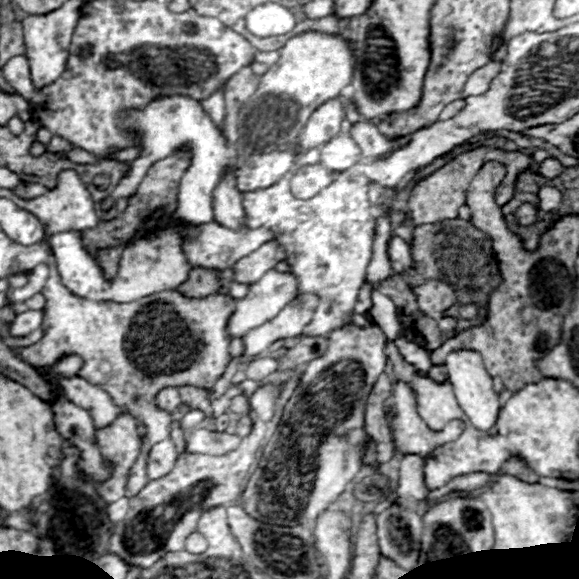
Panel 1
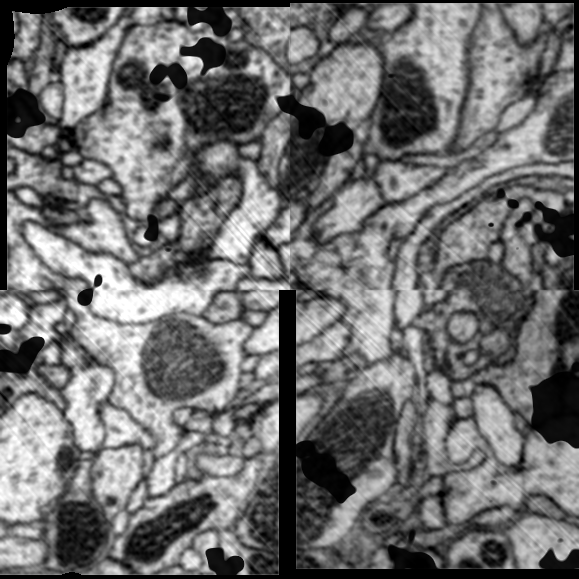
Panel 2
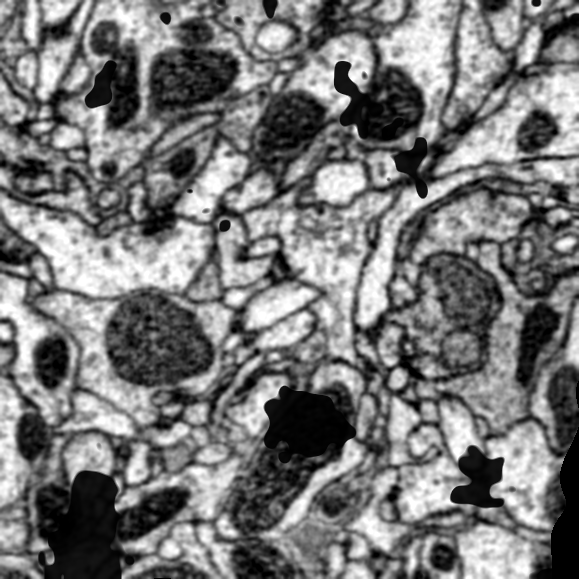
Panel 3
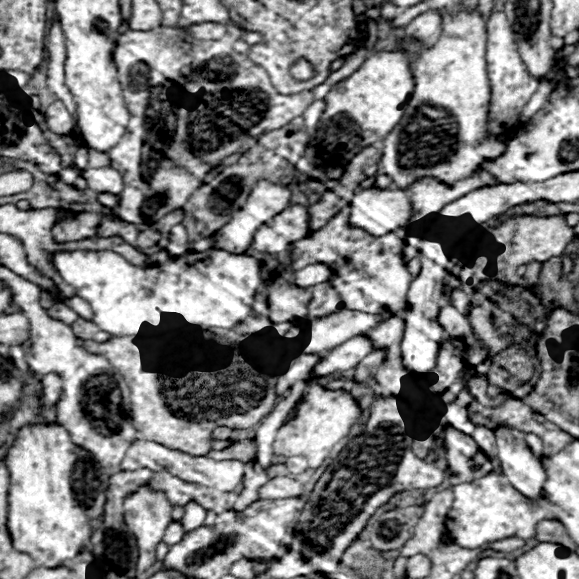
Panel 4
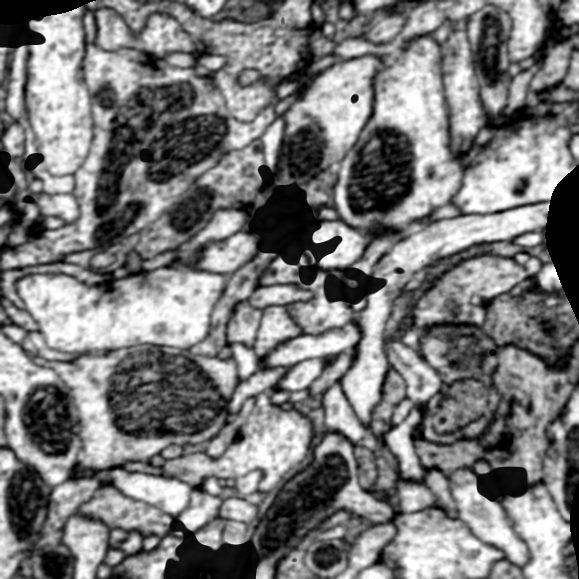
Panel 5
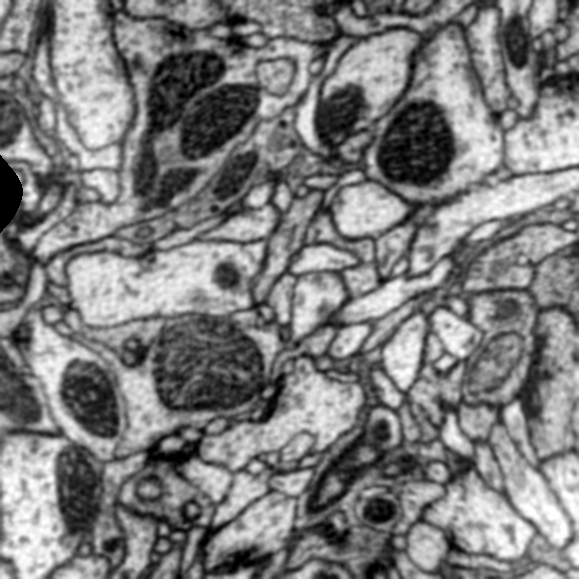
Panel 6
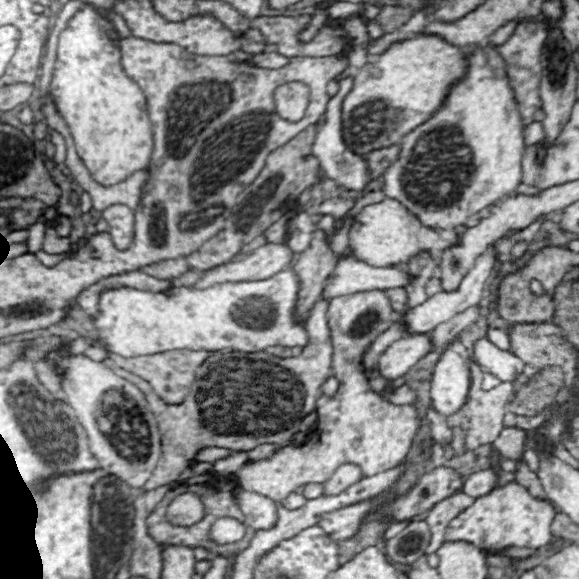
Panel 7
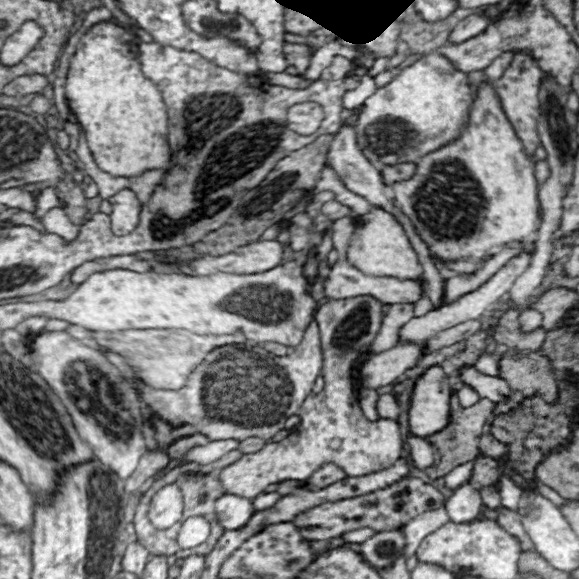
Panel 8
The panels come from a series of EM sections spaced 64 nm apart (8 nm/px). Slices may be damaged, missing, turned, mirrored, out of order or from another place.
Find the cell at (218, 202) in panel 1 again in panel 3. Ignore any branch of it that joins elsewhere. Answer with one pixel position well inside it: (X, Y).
(231, 236)

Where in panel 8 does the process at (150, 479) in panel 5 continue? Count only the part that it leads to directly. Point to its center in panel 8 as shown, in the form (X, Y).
(234, 514)

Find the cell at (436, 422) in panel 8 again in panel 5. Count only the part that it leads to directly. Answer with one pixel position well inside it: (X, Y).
(444, 239)

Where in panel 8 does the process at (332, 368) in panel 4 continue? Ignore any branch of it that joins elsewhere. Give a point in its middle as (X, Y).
(380, 370)

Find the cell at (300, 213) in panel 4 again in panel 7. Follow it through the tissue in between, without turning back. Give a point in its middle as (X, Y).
(268, 261)

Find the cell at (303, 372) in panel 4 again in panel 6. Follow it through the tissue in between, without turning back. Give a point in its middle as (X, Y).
(319, 343)

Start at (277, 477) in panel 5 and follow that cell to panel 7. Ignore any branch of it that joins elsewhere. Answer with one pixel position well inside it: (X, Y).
(353, 426)

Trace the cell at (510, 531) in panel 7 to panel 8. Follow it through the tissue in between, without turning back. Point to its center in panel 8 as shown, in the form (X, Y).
(485, 549)

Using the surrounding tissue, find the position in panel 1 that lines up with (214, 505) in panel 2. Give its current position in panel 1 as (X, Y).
(219, 486)

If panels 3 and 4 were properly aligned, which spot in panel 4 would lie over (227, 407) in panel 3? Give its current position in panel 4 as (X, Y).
(280, 439)

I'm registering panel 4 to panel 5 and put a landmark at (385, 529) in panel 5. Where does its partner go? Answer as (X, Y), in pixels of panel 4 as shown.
(442, 497)

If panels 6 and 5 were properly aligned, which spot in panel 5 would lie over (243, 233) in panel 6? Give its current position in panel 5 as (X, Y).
(208, 263)

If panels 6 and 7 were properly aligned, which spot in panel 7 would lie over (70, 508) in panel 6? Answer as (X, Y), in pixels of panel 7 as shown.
(101, 540)

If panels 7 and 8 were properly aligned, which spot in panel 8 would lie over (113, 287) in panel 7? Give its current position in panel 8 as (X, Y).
(103, 263)

